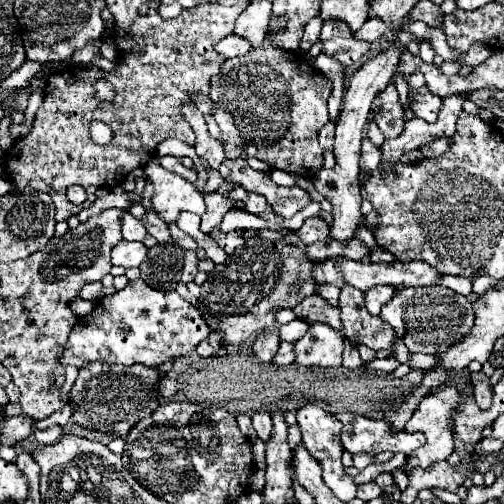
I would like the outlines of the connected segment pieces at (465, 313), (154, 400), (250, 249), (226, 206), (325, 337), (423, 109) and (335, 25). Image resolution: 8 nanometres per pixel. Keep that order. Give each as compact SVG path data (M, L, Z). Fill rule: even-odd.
M443 286L403 288L381 308L379 318L391 324L397 338L403 340L403 344L411 352L421 354L435 354L439 350L447 350L449 346L457 344L471 330L475 320L471 302L465 296Z
M91 362L79 370L79 378L73 384L71 390L71 404L75 404L75 412L71 420L75 420L79 426L107 432L107 434L127 434L139 420L151 416L159 406L159 392L157 392L157 380L159 380L157 368L145 368L145 366L119 366L119 364L97 364Z
M289 232L283 242L263 242L255 238L207 274L201 296L197 298L197 310L211 330L223 332L223 346L235 346L257 332L271 330L277 324L275 308L293 308L317 290L311 276L315 262L305 256L305 248L295 232Z
M211 192L205 196L205 204L207 204L207 210L201 218L201 232L209 234L217 224L221 224L223 216L233 208L233 202L217 192Z
M311 324L307 334L295 342L297 364L339 368L343 364L345 336L327 324Z
M421 88L413 98L409 98L407 104L417 118L421 118L425 122L435 122L443 100L439 96L433 96L431 92L427 92L427 88Z
M341 20L323 22L321 30L323 54L335 58L343 66L353 66L369 52L369 44L353 38L353 32Z

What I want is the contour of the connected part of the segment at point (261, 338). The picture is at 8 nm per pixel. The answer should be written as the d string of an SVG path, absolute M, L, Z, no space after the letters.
M263 332L253 342L253 352L263 362L273 362L277 350L279 350L279 336L273 332Z

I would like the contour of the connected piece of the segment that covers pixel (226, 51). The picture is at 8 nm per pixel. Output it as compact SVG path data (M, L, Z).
M231 34L231 36L225 36L217 46L215 50L223 56L223 58L233 58L233 56L241 56L245 52L251 50L251 44L249 42L243 42L239 36Z

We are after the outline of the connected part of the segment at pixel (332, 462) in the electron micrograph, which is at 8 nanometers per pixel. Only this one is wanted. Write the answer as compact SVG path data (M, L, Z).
M307 404L303 408L297 410L297 424L299 424L299 430L301 430L301 436L303 436L303 446L307 448L307 452L321 464L323 468L323 480L327 482L327 486L333 490L333 494L347 502L347 500L353 500L355 498L355 492L357 492L357 484L353 482L351 476L347 476L343 472L343 464L341 464L341 444L339 444L339 432L341 432L341 422L331 414L331 412L325 412L323 408L319 406L313 406L313 404Z

